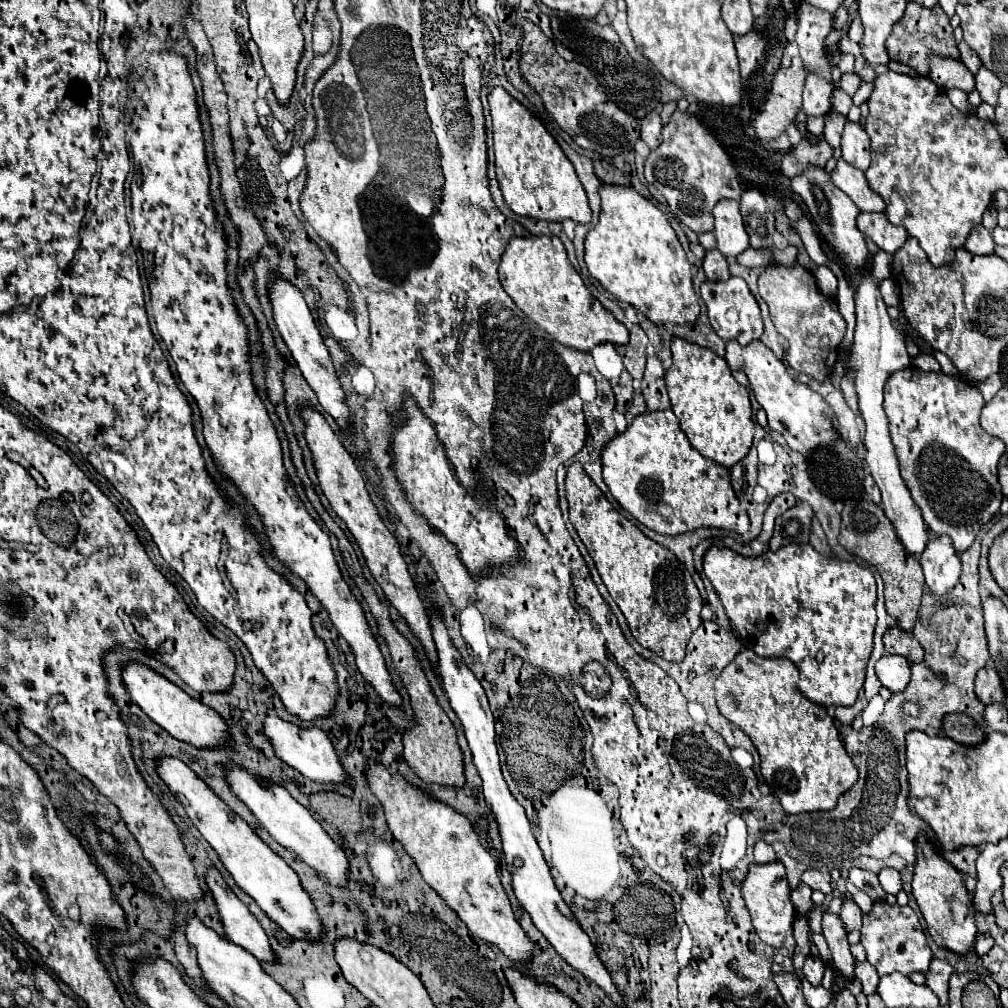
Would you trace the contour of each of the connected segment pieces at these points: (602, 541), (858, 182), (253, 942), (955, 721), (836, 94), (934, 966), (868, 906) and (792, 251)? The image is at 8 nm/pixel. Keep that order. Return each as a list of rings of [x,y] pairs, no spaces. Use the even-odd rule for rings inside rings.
[[[573,463],[565,477],[565,495],[569,503],[569,521],[587,547],[595,567],[625,615],[633,637],[657,655],[669,661],[683,661],[691,633],[701,625],[699,611],[703,599],[691,573],[681,561],[659,543],[645,537],[629,519],[625,519],[591,481],[581,463]]]
[[[839,159],[837,167],[831,173],[831,179],[835,181],[835,185],[845,191],[853,203],[859,207],[859,211],[885,211],[885,201],[871,191],[871,187],[867,185],[865,173],[855,169],[853,165],[847,165],[847,161]]]
[[[215,867],[207,871],[207,885],[213,891],[213,897],[217,901],[217,909],[221,913],[221,921],[223,921],[229,941],[247,949],[259,961],[275,963],[277,955],[263,927],[247,909],[247,905],[241,903],[235,893],[231,893],[231,889],[227,887],[227,883],[223,881],[221,873]]]
[[[947,715],[943,721],[943,733],[961,745],[979,745],[985,741],[985,731],[967,715]]]
[[[834,89],[832,94],[833,110],[840,112],[840,114],[847,116],[851,106],[853,105],[852,98],[849,97],[843,90]]]
[[[939,959],[931,961],[931,969],[925,977],[927,977],[927,985],[933,989],[935,995],[947,995],[947,981],[951,973],[953,973],[951,963]]]
[[[847,881],[848,891],[852,894],[853,901],[863,910],[863,913],[868,913],[872,910],[874,901],[864,891],[855,887],[850,881]]]
[[[787,245],[785,249],[775,249],[773,257],[775,257],[775,263],[791,267],[797,261],[797,247],[795,245]]]

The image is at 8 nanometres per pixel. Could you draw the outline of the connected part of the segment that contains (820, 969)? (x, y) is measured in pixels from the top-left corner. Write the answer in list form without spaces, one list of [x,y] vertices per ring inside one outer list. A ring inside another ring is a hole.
[[[809,955],[803,967],[803,975],[811,985],[821,985],[821,979],[825,975],[825,963],[817,955]]]

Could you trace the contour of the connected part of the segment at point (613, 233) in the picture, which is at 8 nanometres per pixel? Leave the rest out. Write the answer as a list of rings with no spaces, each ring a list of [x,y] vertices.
[[[601,185],[601,215],[599,223],[585,237],[585,263],[589,273],[619,301],[633,305],[653,323],[695,323],[699,315],[699,301],[691,283],[691,267],[685,251],[669,225],[667,217],[633,187]]]

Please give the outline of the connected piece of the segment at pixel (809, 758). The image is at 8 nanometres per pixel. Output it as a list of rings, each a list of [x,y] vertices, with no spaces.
[[[741,649],[741,653],[721,671],[721,677],[715,681],[717,707],[723,717],[735,723],[743,733],[753,741],[761,755],[761,773],[771,793],[779,797],[785,813],[803,813],[803,811],[825,811],[835,809],[837,799],[847,793],[857,783],[857,767],[847,755],[833,717],[823,705],[809,701],[797,689],[799,671],[797,667],[783,659],[763,659],[751,649]]]

